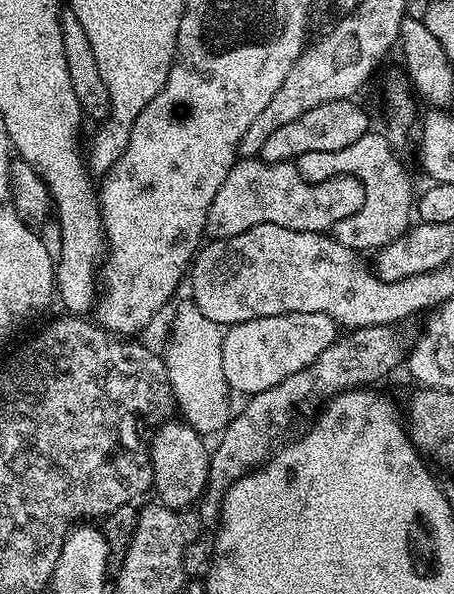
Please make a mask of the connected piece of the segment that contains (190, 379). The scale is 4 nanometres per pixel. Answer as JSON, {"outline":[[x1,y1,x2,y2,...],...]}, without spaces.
{"outline":[[185,299,176,309,162,358,170,379,172,396,183,410,183,420,200,434,218,435,231,422,230,388,222,365,223,328,201,313,196,304]]}

